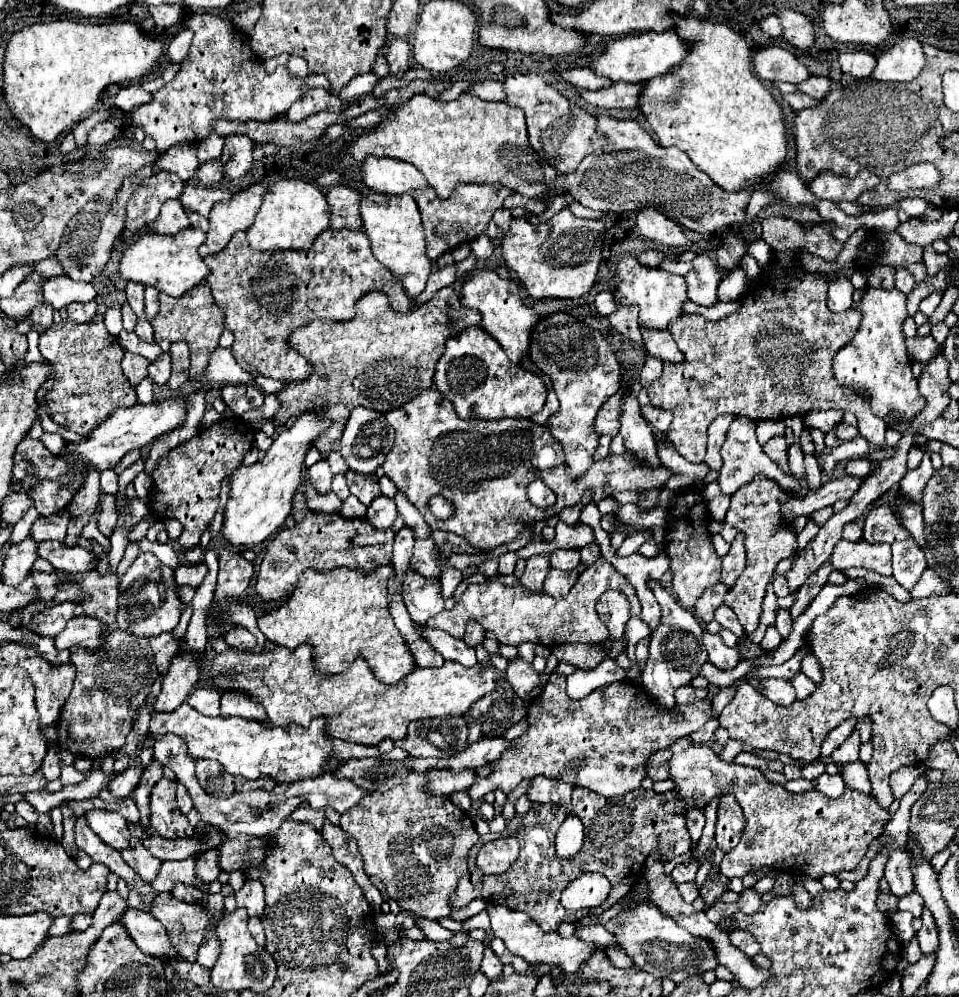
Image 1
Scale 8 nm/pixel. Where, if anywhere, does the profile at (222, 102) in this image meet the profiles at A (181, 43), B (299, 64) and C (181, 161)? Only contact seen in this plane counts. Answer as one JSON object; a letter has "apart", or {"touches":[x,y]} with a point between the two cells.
{"A":{"touches":[190,42]},"B":{"touches":[296,75]},"C":{"touches":[176,144]}}

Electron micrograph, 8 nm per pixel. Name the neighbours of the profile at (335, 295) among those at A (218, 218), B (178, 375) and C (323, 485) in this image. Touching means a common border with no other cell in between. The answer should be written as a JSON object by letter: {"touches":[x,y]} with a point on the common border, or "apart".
{"A":{"touches":[226,245]},"B":"apart","C":"apart"}

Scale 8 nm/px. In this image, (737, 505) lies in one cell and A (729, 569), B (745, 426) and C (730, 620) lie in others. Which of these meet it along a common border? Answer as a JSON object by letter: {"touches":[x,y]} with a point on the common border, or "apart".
{"A":{"touches":[746,558]},"B":{"touches":[770,480]},"C":{"touches":[736,616]}}

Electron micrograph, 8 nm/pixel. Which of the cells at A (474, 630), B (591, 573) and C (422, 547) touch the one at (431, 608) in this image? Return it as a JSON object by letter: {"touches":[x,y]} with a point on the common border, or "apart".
{"A":"apart","B":{"touches":[434,615]},"C":{"touches":[422,575]}}

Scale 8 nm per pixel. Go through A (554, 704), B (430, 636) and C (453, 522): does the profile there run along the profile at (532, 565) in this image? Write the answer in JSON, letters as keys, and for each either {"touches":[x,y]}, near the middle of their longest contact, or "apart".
{"A":"apart","B":"apart","C":"apart"}

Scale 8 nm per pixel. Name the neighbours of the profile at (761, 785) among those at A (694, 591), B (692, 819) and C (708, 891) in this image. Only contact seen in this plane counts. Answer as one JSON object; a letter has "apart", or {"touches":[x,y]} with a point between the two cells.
{"A":"apart","B":{"touches":[694,808]},"C":{"touches":[724,875]}}

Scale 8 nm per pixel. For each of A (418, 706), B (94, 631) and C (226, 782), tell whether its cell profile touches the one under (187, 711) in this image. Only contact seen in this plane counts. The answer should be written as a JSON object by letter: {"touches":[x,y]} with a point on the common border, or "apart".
{"A":{"touches":[302,725]},"B":"apart","C":{"touches":[218,764]}}

